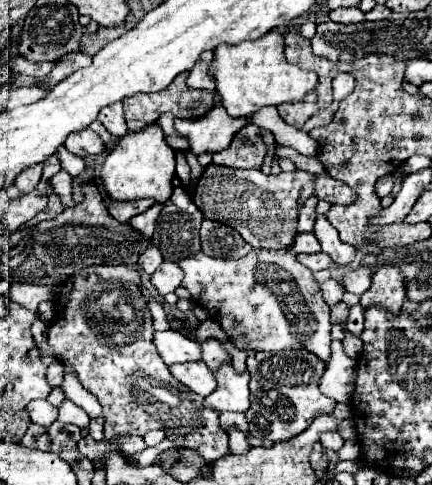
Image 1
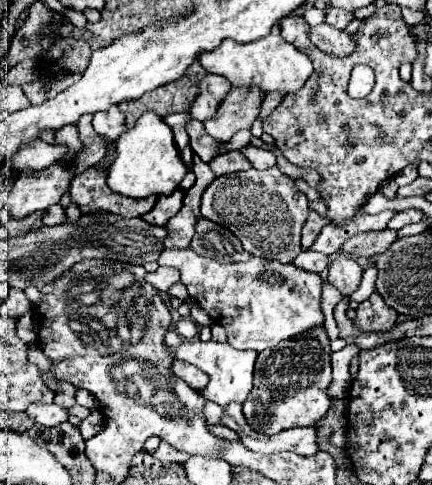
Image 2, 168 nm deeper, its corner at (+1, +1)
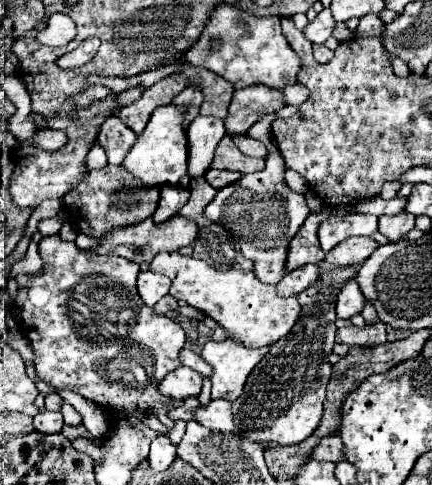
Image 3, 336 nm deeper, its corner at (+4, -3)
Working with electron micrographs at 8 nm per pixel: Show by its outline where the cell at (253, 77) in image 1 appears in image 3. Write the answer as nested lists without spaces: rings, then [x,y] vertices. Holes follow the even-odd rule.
[[[219,2],[215,12],[211,12],[197,44],[187,50],[185,60],[193,66],[201,66],[215,72],[217,76],[229,80],[235,88],[245,88],[251,84],[285,88],[297,82],[299,72],[299,58],[281,34],[279,16],[261,18],[225,2]],[[213,40],[221,42],[217,50],[211,50]]]

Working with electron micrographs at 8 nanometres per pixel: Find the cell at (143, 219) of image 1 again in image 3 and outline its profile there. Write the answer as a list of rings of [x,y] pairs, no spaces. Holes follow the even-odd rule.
[[[165,184],[161,188],[161,200],[159,200],[159,206],[153,214],[153,220],[155,222],[165,222],[171,216],[177,216],[179,210],[187,204],[187,200],[189,200],[189,190],[187,188]]]

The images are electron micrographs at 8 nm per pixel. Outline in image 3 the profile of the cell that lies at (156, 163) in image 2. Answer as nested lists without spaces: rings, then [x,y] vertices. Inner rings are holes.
[[[159,106],[147,128],[139,134],[135,148],[127,154],[123,166],[143,180],[145,186],[161,186],[161,184],[179,184],[179,180],[187,174],[187,130],[183,126],[183,112],[187,112],[185,106]]]

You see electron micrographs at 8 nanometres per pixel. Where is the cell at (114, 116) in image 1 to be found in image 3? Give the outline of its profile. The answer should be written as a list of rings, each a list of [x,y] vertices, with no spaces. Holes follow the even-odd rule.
[[[109,116],[99,132],[99,146],[107,152],[107,158],[111,164],[119,166],[123,162],[123,158],[127,156],[127,152],[133,148],[137,136],[127,130],[125,124],[121,124],[121,120],[117,116]]]

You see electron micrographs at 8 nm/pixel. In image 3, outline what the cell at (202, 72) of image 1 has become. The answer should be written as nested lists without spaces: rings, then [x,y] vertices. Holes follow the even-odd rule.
[[[197,116],[187,130],[189,136],[189,176],[201,178],[215,156],[215,148],[225,136],[223,120],[213,116]]]

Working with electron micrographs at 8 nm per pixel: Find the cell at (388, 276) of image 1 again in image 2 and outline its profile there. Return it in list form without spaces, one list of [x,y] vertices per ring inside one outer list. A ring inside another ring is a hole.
[[[372,292],[372,296],[364,302],[358,304],[356,308],[356,320],[354,324],[366,332],[380,332],[380,330],[390,330],[396,324],[398,312],[390,308],[378,292]]]

